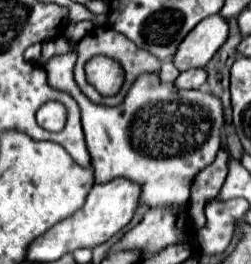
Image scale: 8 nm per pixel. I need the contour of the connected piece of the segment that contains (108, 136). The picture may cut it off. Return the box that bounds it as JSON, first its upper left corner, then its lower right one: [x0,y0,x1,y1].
[44,49,224,207]

